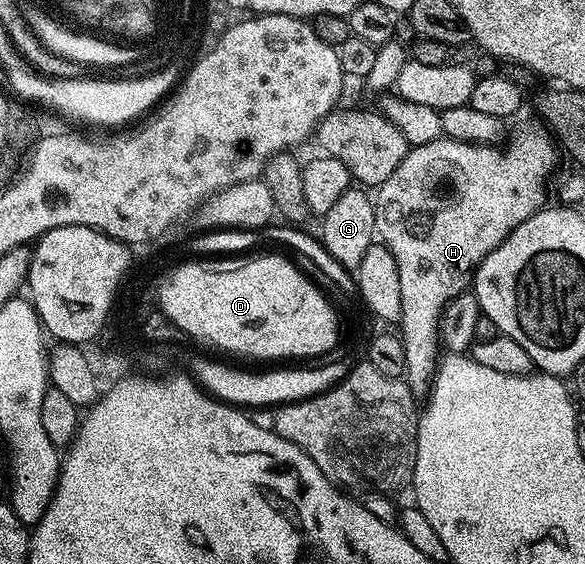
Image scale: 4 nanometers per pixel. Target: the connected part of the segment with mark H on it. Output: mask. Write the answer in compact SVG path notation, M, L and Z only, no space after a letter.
M523 130L520 134L513 135L511 143L504 150L499 150L498 145L479 146L476 142L458 142L446 136L433 140L429 144L410 147L405 160L401 160L401 164L397 164L393 176L389 176L389 180L385 180L377 187L377 193L373 198L375 233L378 241L387 246L389 252L393 252L393 260L397 260L397 276L401 280L401 316L397 326L405 344L405 364L407 365L405 381L412 391L426 391L434 377L435 367L441 358L439 322L443 319L443 309L457 295L464 293L472 285L473 275L476 268L481 264L481 260L485 260L485 256L489 256L489 252L493 252L493 248L500 246L511 235L513 228L517 228L525 220L529 220L529 216L533 216L537 211L544 209L543 193L547 190L547 177L555 170L555 146L551 143L550 136L546 134L548 131L543 130Z

